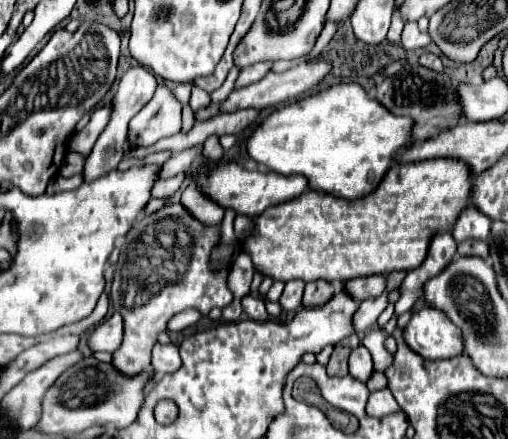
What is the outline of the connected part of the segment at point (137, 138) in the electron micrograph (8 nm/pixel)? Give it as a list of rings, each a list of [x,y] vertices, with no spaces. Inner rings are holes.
[[[159,85],[153,99],[129,123],[129,149],[149,147],[179,131],[181,105],[165,85]]]

